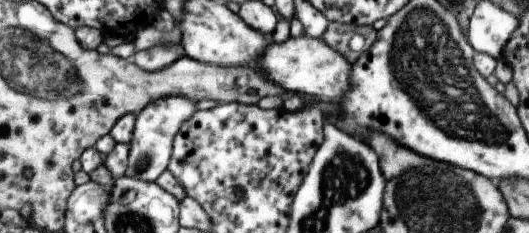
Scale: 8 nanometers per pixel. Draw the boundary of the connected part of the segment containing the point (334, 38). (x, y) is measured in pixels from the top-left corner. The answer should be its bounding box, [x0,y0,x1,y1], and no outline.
[319,22,376,64]

